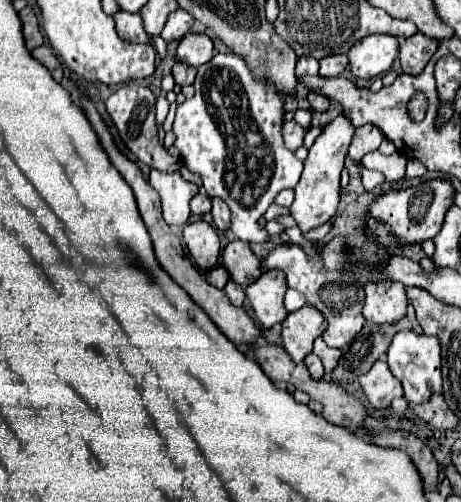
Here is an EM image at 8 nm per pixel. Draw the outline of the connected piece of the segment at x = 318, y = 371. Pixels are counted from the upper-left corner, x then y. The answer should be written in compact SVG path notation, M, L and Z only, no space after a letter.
M310 354L310 356L304 360L304 364L308 366L310 376L312 376L314 380L320 380L320 378L324 376L324 366L322 366L322 362L320 362L320 358L318 358L316 354Z

